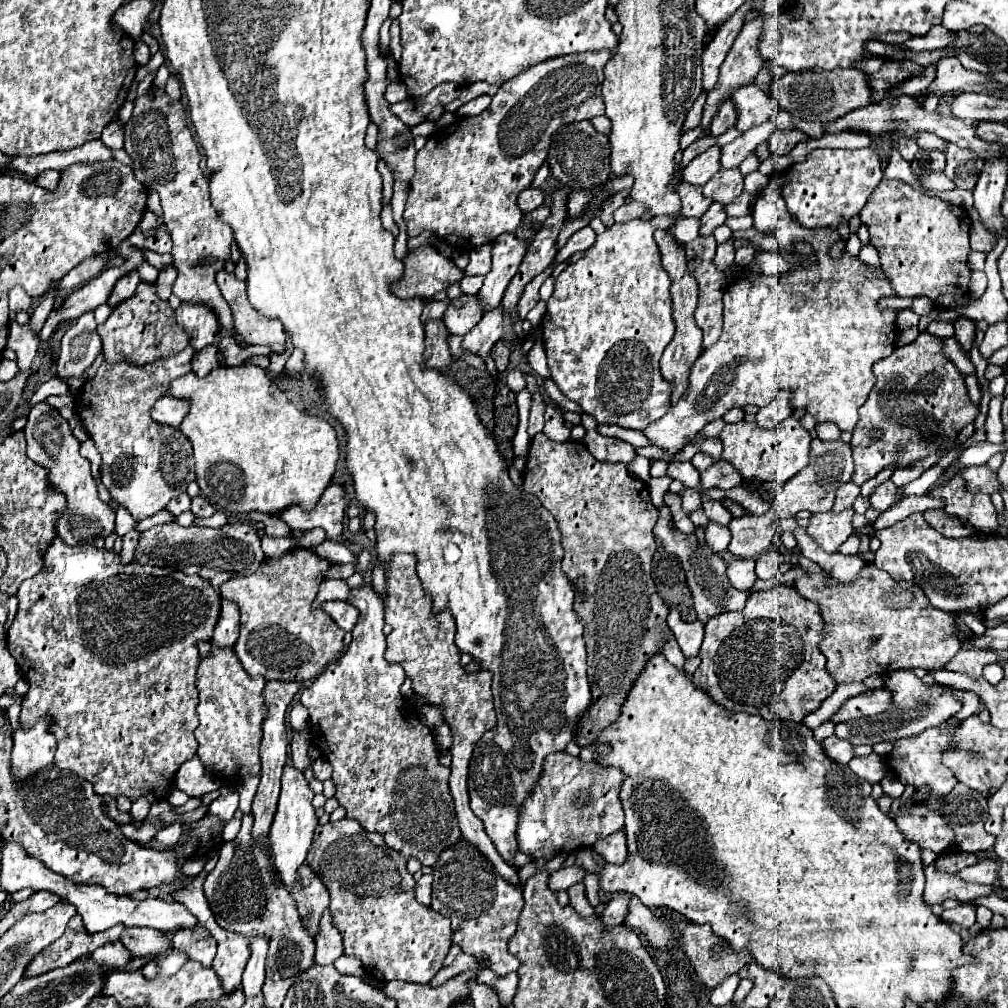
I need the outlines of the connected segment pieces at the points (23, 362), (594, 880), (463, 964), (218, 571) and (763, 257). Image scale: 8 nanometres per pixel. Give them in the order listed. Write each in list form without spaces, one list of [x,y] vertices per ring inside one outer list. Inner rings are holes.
[[[10,325],[6,347],[12,349],[18,357],[18,373],[28,371],[38,351],[38,333],[32,333],[26,325]]]
[[[591,873],[591,875],[586,875],[586,877],[583,880],[583,883],[585,885],[585,892],[586,897],[588,901],[590,901],[590,904],[593,907],[596,907],[599,904],[599,875],[598,873]]]
[[[460,953],[460,955],[452,961],[452,965],[450,965],[450,967],[440,969],[440,971],[438,971],[438,975],[434,977],[434,981],[430,981],[428,985],[430,985],[430,987],[438,987],[438,985],[446,983],[448,979],[454,979],[454,977],[458,977],[458,975],[466,973],[466,971],[472,971],[472,973],[476,975],[476,981],[480,981],[480,983],[484,983],[484,979],[490,975],[490,969],[482,967],[474,957]]]
[[[178,523],[156,525],[140,535],[140,543],[134,553],[134,559],[142,565],[172,567],[184,571],[186,575],[200,575],[208,579],[216,589],[232,577],[254,573],[264,557],[266,555],[262,553],[258,531],[250,523],[230,523],[220,529],[182,527]]]
[[[758,251],[756,263],[764,275],[780,275],[780,273],[786,273],[790,269],[790,265],[782,259],[782,255],[772,253],[772,251]]]

